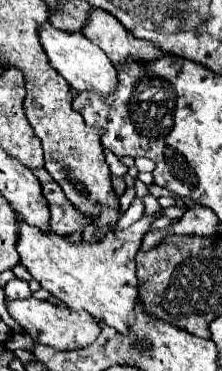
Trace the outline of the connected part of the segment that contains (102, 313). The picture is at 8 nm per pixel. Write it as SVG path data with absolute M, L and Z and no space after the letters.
M159 209L155 215L143 215L127 229L113 229L97 243L71 243L67 237L59 237L53 231L45 233L19 221L21 241L17 243L17 251L21 255L21 265L29 269L33 279L37 279L43 289L61 299L67 307L75 311L83 309L123 335L129 335L131 325L135 325L135 305L139 299L135 253L141 247L143 235L159 217L163 217L163 209Z

